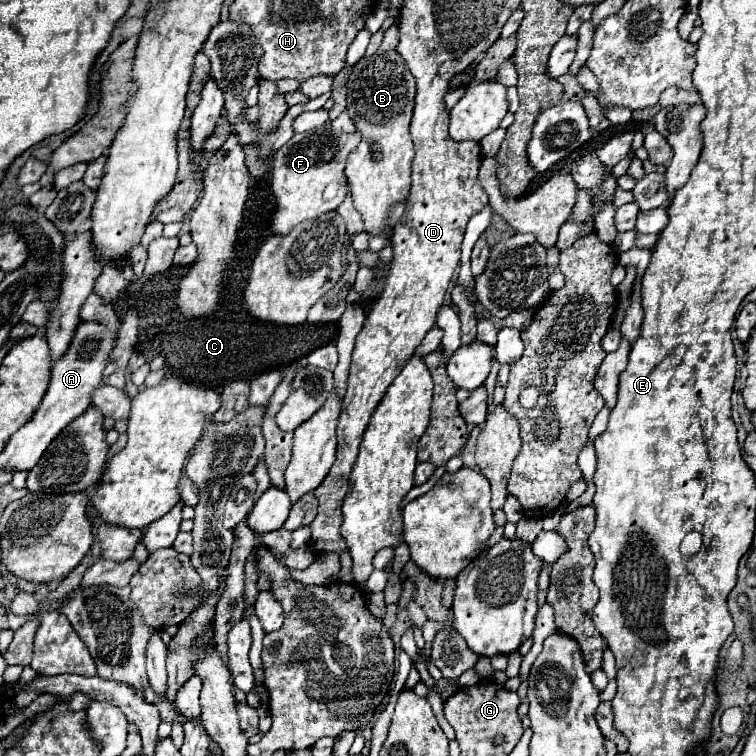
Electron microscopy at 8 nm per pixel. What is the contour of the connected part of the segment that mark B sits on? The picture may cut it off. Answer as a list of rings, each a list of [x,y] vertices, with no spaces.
[[[397,50],[375,52],[365,62],[353,66],[347,92],[347,112],[361,134],[361,142],[347,156],[345,176],[353,192],[353,204],[363,216],[365,230],[379,234],[389,208],[409,196],[411,158],[415,156],[409,136],[415,106],[415,78]]]

